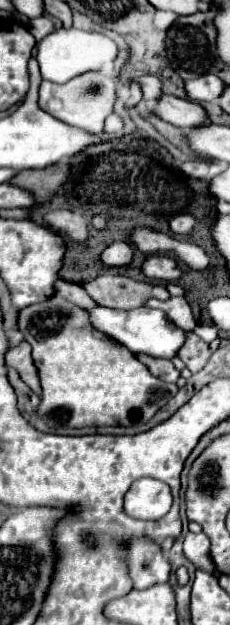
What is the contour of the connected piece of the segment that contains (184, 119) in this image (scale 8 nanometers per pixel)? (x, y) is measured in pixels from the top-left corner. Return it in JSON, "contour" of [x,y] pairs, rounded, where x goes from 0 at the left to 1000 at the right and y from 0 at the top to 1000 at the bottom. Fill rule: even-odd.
{"contour":[[[709,150],[674,170],[648,173],[674,186],[691,186],[700,192],[752,198],[752,202],[778,202],[778,205],[848,205],[865,198],[883,198],[900,192],[891,186],[891,176],[857,166],[857,163],[830,163],[830,160],[787,160],[770,154],[743,154],[743,150]]]}

